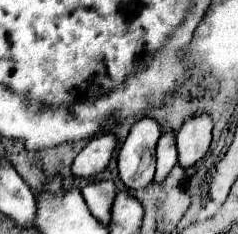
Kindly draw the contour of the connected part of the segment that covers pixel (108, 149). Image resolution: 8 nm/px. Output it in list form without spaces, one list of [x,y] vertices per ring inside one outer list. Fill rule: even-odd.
[[[101,133],[89,139],[89,143],[81,149],[81,153],[73,161],[73,175],[77,177],[93,177],[101,173],[111,155],[117,147],[117,135],[115,133]]]

